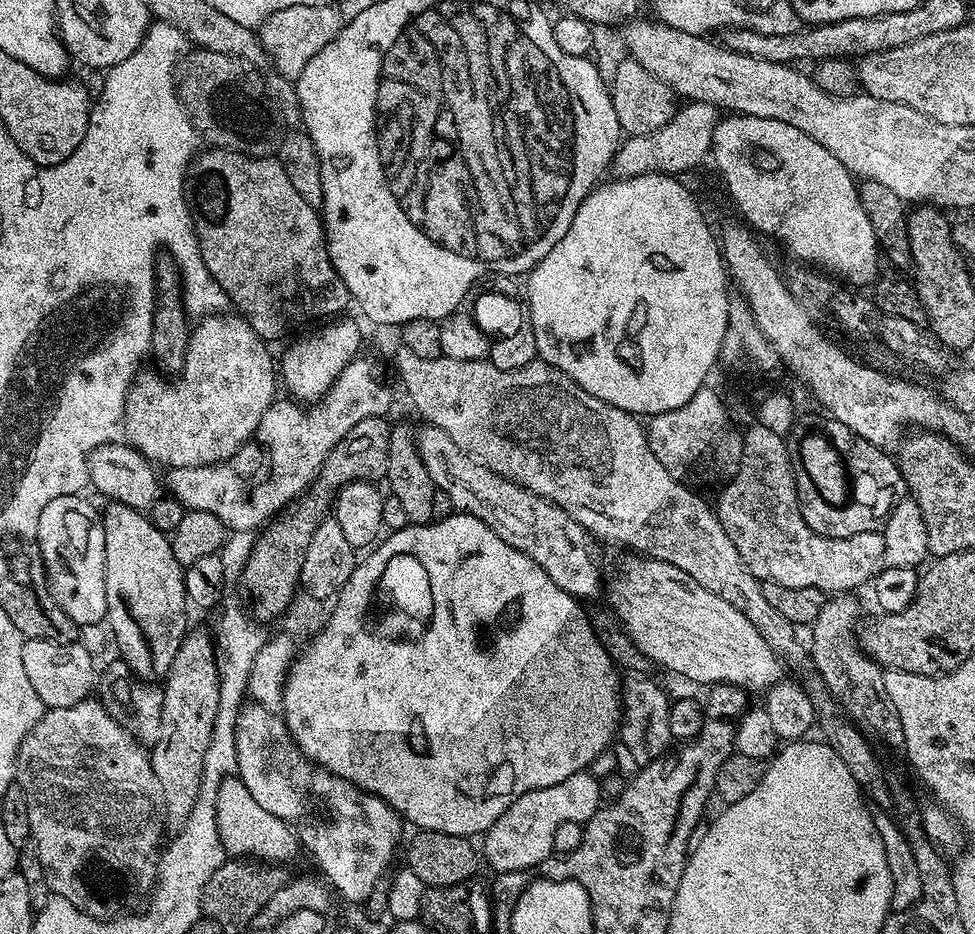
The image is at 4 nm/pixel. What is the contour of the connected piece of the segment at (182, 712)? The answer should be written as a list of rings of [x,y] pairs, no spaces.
[[[189,631],[180,643],[178,654],[164,677],[162,710],[149,756],[154,774],[163,790],[165,819],[179,828],[190,816],[201,790],[206,750],[220,705],[220,673],[218,652],[211,635]]]

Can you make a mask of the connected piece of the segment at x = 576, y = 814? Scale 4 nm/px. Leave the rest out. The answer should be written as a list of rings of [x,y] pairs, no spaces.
[[[585,770],[570,774],[566,782],[522,794],[522,798],[518,798],[518,802],[514,802],[510,810],[506,810],[506,814],[502,814],[502,818],[498,818],[498,822],[494,822],[494,826],[490,826],[490,830],[484,833],[483,863],[485,860],[496,874],[539,869],[553,855],[552,843],[556,840],[556,831],[563,824],[583,826],[602,807],[600,787],[601,781]]]

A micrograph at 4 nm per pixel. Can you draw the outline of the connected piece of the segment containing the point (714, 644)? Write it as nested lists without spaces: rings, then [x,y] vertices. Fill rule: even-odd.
[[[628,554],[620,564],[620,580],[607,581],[607,603],[622,622],[624,629],[630,634],[634,646],[653,665],[661,664],[668,672],[677,672],[696,684],[734,684],[745,690],[761,688],[767,690],[777,684],[785,675],[785,665],[777,656],[762,633],[757,630],[742,614],[742,610],[734,610],[726,598],[718,598],[718,594],[710,594],[706,586],[698,586],[686,570],[678,570],[670,562],[655,560],[652,556]]]

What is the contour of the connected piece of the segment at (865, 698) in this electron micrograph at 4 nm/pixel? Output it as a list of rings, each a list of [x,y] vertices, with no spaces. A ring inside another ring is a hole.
[[[836,594],[825,599],[822,614],[818,614],[816,621],[810,625],[810,632],[812,632],[810,664],[811,667],[816,667],[820,674],[819,679],[839,707],[865,733],[873,737],[876,735],[882,743],[900,750],[904,746],[902,722],[894,706],[888,701],[884,681],[885,669],[881,668],[875,660],[871,660],[860,647],[858,639],[858,625],[861,623],[860,604],[855,600],[856,598],[852,594]]]

